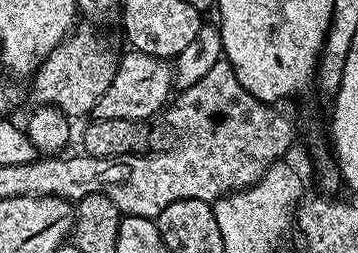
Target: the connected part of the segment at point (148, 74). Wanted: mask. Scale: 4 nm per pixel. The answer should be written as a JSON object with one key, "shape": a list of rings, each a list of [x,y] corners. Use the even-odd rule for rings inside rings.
{"shape":[[[132,48],[126,51],[125,55],[120,55],[117,71],[111,80],[111,88],[107,88],[103,96],[99,96],[93,108],[93,118],[145,122],[152,114],[160,115],[174,93],[173,67],[166,59],[156,58]]]}

